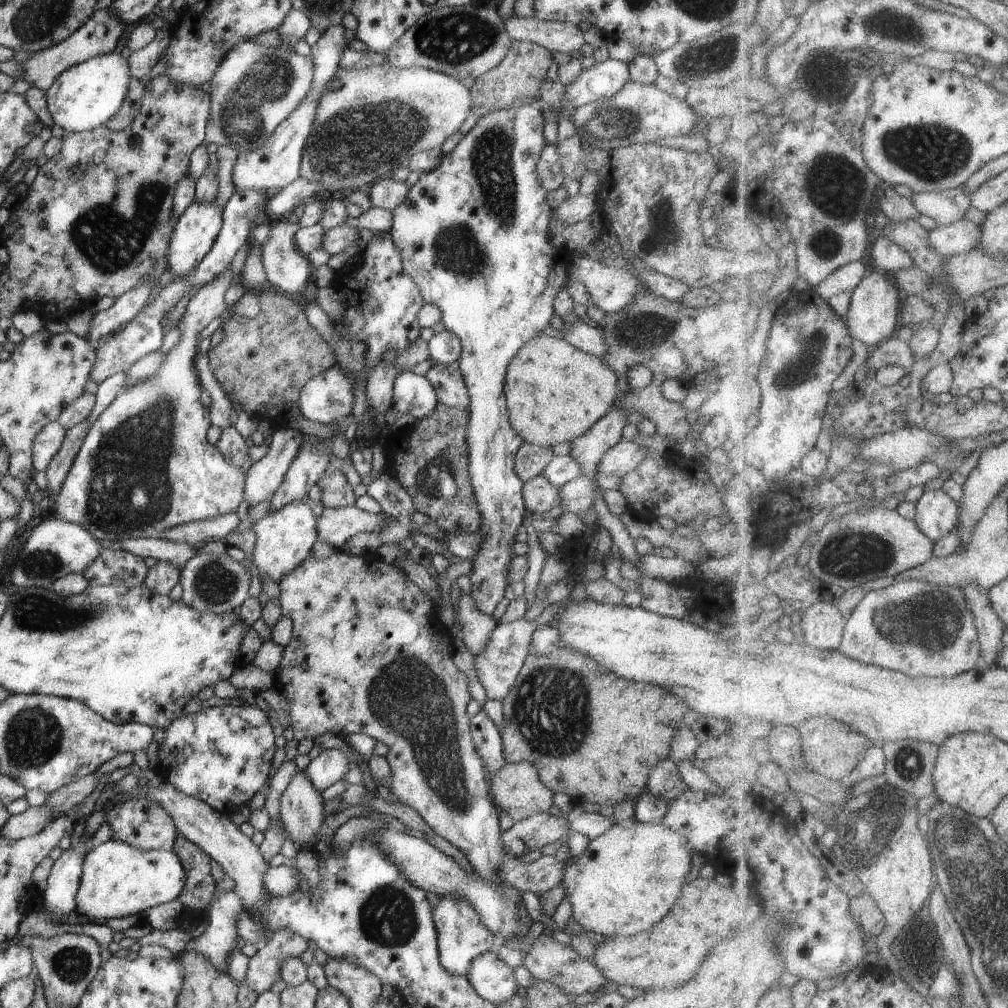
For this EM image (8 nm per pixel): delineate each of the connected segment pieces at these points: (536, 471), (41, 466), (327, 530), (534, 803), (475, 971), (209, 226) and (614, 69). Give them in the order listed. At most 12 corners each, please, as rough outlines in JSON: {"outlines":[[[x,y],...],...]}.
{"outlines":[[[523,442],[514,471],[526,483],[542,474],[554,457],[552,447]],[[53,421],[40,430],[32,444],[35,472],[48,468],[66,436]],[[355,505],[325,508],[317,540],[341,550],[356,534],[390,527],[392,516]],[[506,761],[489,796],[513,821],[549,812],[536,766]],[[494,950],[478,956],[466,978],[496,1006],[518,992],[513,970]],[[192,202],[169,239],[167,269],[186,278],[213,248],[224,209]],[[620,60],[596,63],[565,86],[582,107],[615,96],[631,81]]]}

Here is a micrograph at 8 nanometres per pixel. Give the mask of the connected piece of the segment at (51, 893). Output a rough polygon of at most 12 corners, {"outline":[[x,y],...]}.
{"outline":[[92,838],[66,845],[42,896],[62,921],[75,912],[84,858]]}

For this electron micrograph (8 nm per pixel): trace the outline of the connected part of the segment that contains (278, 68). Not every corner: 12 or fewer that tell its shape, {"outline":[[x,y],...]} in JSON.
{"outline":[[240,42],[210,80],[207,146],[264,146],[312,88],[314,64]]}

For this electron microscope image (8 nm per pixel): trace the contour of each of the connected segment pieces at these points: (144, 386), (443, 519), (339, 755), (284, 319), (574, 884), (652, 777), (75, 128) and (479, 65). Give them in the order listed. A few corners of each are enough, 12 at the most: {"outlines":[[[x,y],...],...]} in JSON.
{"outlines":[[[232,268],[158,372],[96,418],[53,499],[98,540],[235,512],[196,356]],[[439,403],[408,434],[396,481],[450,534],[482,516],[468,410]],[[330,748],[304,772],[322,793],[352,767],[344,752]],[[272,288],[232,313],[207,356],[237,410],[272,430],[302,416],[337,357]],[[664,824],[614,825],[566,861],[571,918],[635,936],[678,900],[693,851]],[[662,760],[650,772],[650,794],[669,803],[689,789],[676,762]],[[116,52],[68,68],[45,91],[53,124],[105,125],[132,75]],[[495,4],[444,7],[412,24],[385,64],[464,82],[511,42]]]}

